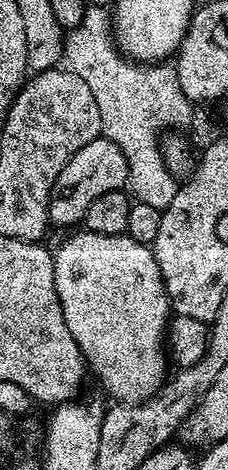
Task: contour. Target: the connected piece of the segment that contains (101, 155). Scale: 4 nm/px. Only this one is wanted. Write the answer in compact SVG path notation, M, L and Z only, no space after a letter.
M98 138L87 142L78 152L74 152L72 158L63 166L59 178L53 183L53 189L49 195L49 222L50 225L65 228L68 224L80 225L87 214L87 206L95 202L103 194L120 192L128 185L129 171L127 170L127 158L123 158L123 150L115 146L115 142Z

